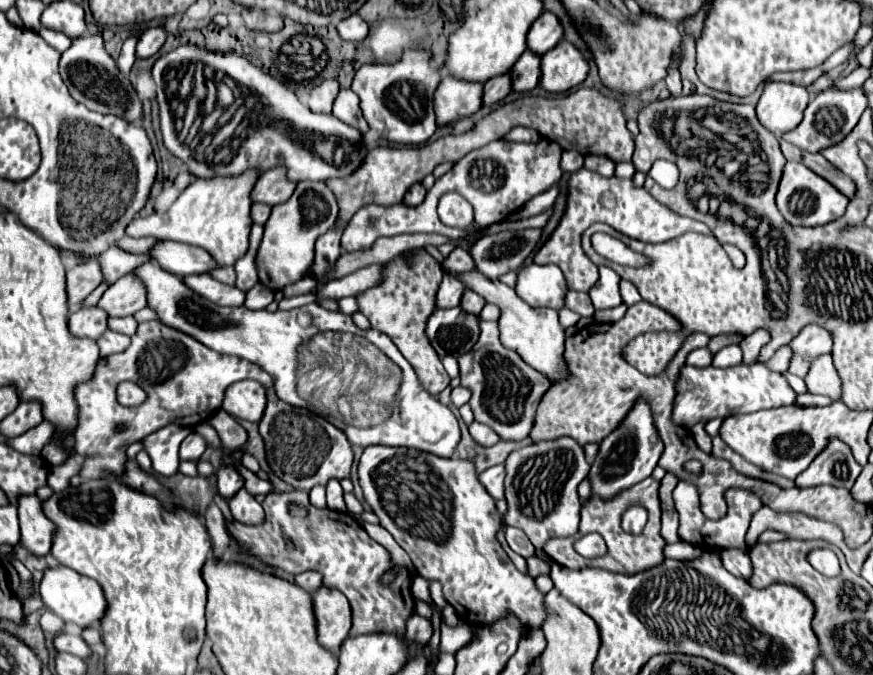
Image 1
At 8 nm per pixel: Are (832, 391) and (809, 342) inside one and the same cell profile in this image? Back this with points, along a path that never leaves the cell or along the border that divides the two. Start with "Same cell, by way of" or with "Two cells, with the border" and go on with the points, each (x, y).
Two cells, with the border (805, 379), (808, 375), (808, 372), (810, 371), (810, 366), (812, 365), (812, 362), (814, 362), (816, 358), (819, 358), (824, 354), (831, 353)

